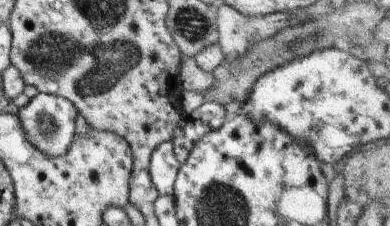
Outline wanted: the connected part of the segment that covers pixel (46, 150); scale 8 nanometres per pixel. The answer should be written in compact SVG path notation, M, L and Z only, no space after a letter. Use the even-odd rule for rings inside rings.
M38 92L27 105L16 109L16 111L28 140L46 156L56 158L57 156L64 156L68 152L72 141L76 137L75 119L78 115L76 107L71 101L63 96Z

